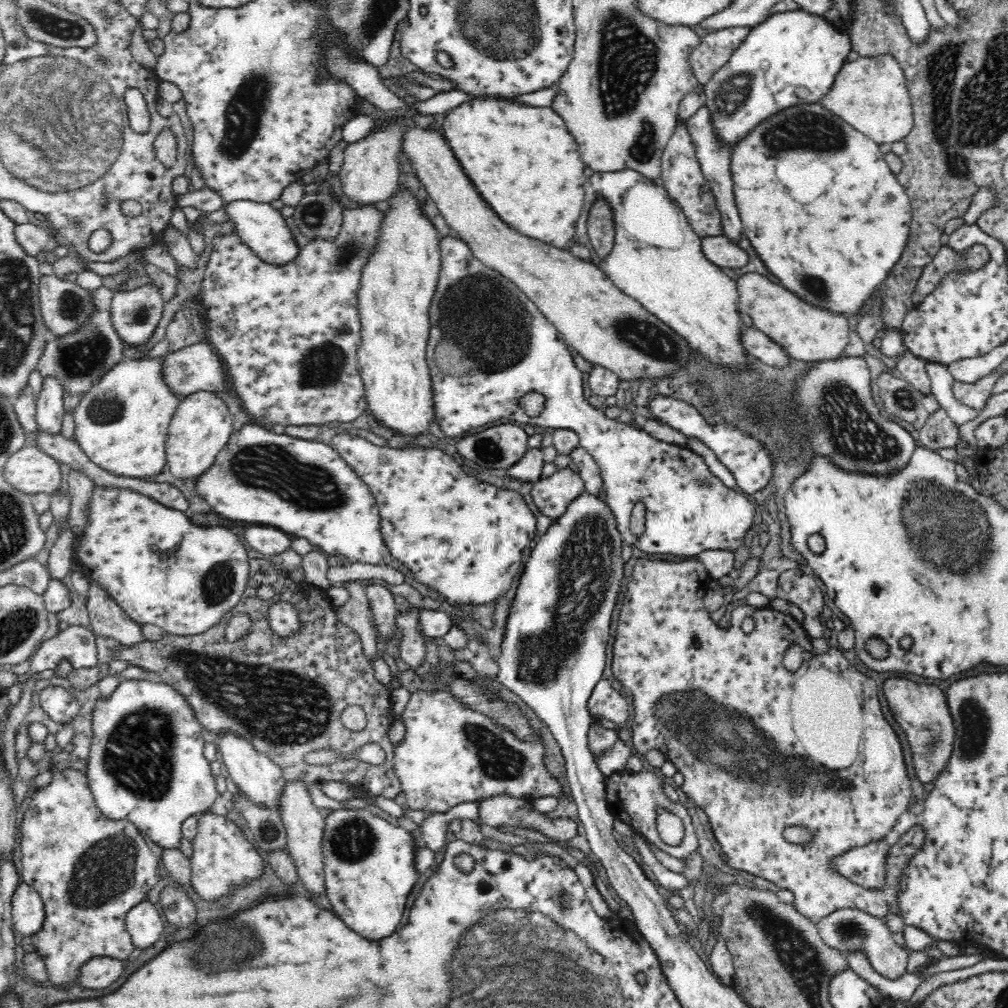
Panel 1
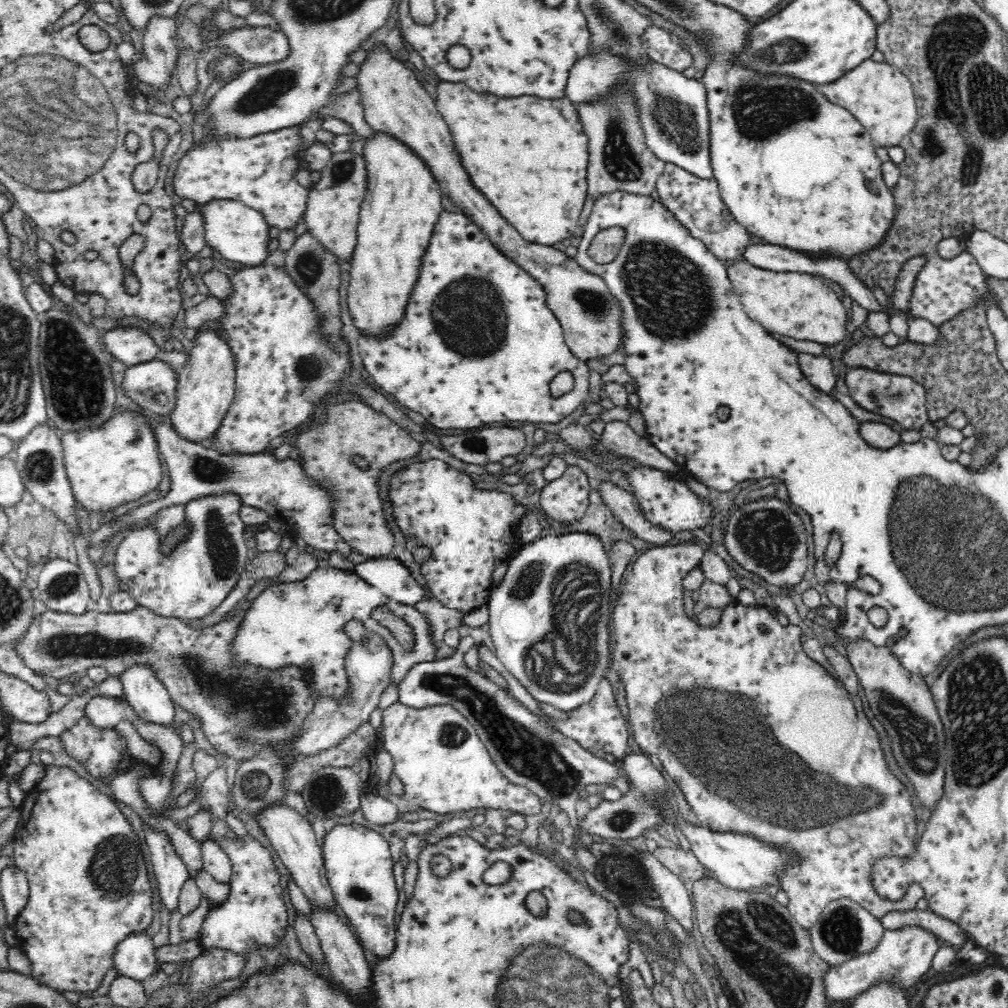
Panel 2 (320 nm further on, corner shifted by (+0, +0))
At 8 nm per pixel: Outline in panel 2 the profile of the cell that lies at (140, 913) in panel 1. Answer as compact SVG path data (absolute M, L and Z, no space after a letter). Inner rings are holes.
M146 929L132 931L117 944L114 952L114 968L117 974L134 978L136 982L142 982L154 975L156 970L171 975L178 970L182 971L184 967L189 967L189 960L163 963L158 959L156 950L152 936L146 932Z

